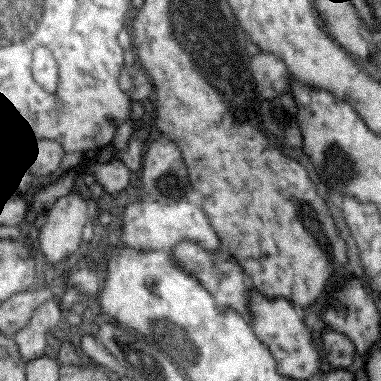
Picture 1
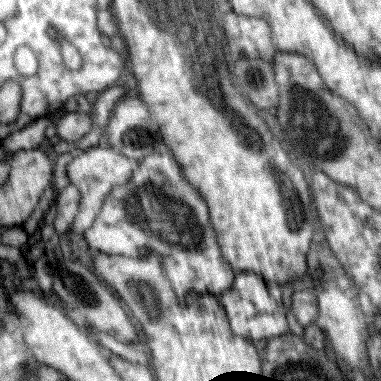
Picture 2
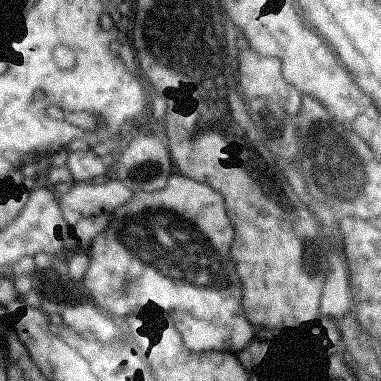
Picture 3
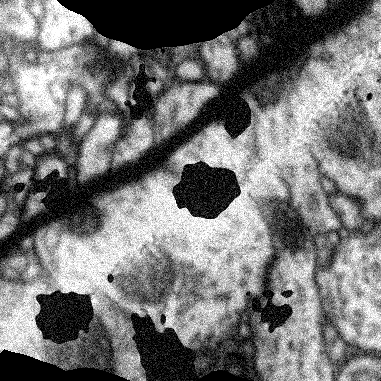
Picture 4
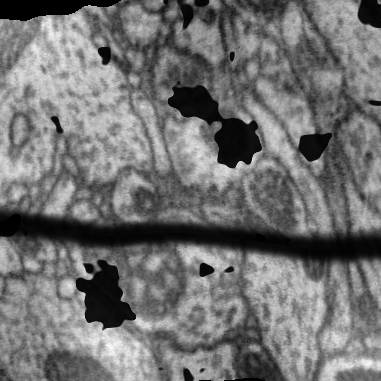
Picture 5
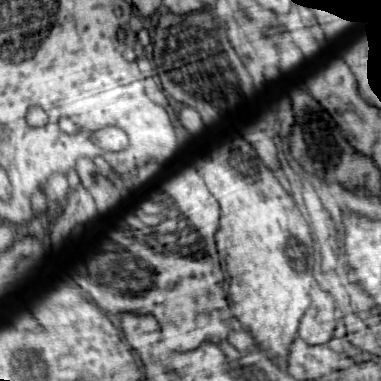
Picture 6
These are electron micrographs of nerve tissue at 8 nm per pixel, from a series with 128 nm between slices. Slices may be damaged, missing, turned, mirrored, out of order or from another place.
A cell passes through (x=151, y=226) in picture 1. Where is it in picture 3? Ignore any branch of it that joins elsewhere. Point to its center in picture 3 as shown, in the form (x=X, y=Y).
(x=85, y=200)

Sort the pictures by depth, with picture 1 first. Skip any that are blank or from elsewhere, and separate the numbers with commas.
1, 2, 3, 6, 5, 4

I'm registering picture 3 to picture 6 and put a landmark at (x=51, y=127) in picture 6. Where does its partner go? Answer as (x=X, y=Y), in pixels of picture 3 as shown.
(x=40, y=114)

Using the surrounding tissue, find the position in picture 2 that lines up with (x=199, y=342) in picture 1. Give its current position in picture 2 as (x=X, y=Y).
(x=158, y=292)

